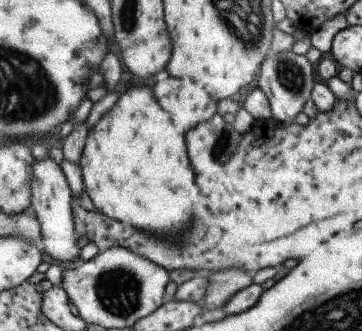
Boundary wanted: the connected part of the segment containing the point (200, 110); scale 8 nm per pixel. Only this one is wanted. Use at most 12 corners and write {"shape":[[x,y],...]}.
{"shape":[[156,77],[152,93],[182,127],[216,115],[213,97],[192,81]]}

